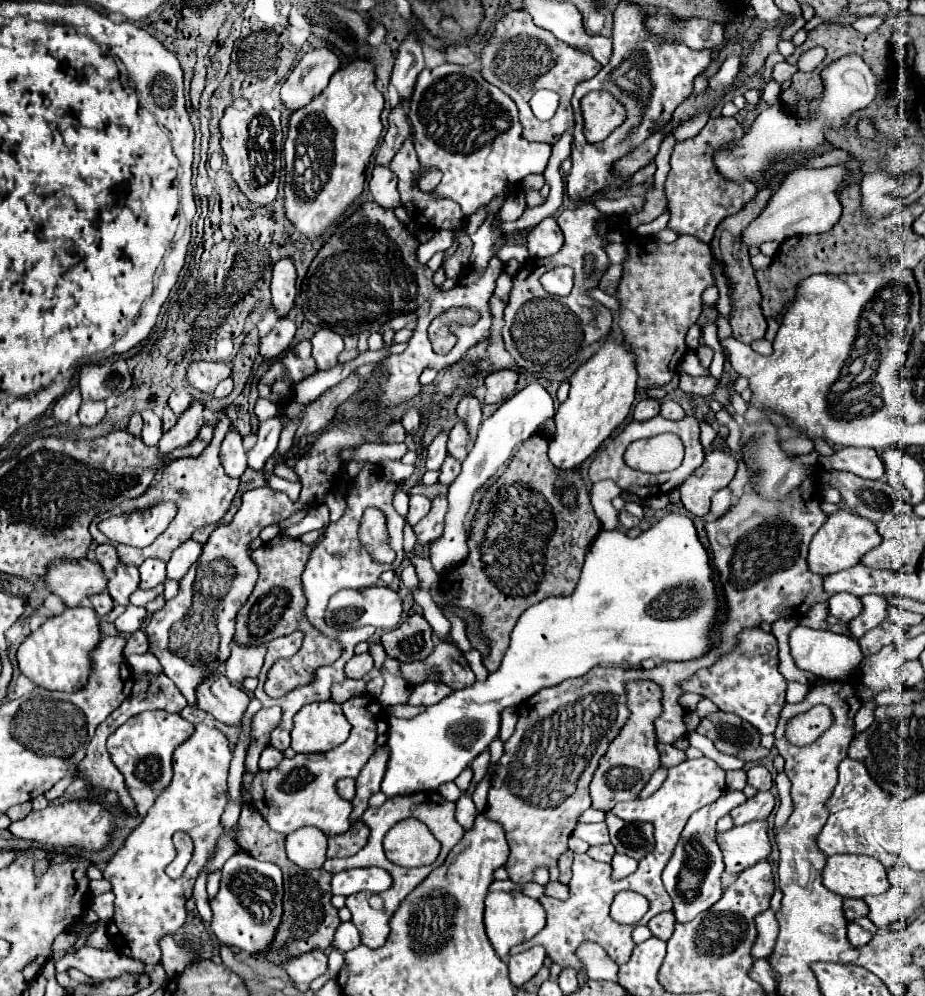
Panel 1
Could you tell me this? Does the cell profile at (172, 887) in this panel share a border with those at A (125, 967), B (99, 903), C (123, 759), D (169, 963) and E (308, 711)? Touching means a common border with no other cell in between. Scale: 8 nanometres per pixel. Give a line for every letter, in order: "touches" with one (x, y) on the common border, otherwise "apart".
A: touches (132, 957)
B: touches (113, 906)
C: touches (172, 760)
D: touches (160, 946)
E: apart

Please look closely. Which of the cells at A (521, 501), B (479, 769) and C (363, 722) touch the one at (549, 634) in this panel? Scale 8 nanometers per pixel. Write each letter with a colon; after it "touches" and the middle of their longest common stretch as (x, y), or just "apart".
A: touches (546, 598)
B: touches (478, 755)
C: touches (386, 731)

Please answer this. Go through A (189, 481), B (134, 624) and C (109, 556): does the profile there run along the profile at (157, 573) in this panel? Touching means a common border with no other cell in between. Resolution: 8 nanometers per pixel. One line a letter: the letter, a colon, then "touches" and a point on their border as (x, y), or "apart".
A: touches (152, 557)
B: apart
C: apart

